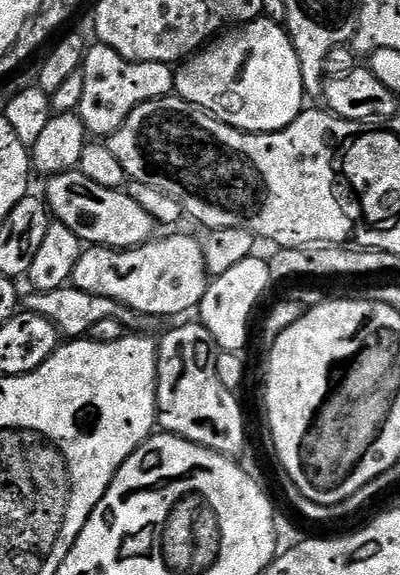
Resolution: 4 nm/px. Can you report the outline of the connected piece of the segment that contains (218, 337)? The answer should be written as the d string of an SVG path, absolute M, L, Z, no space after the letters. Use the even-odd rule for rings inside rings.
M257 255L249 256L244 262L236 262L232 270L213 277L200 305L200 323L212 334L223 352L241 353L250 336L250 315L262 300L266 287L272 284L270 265Z

